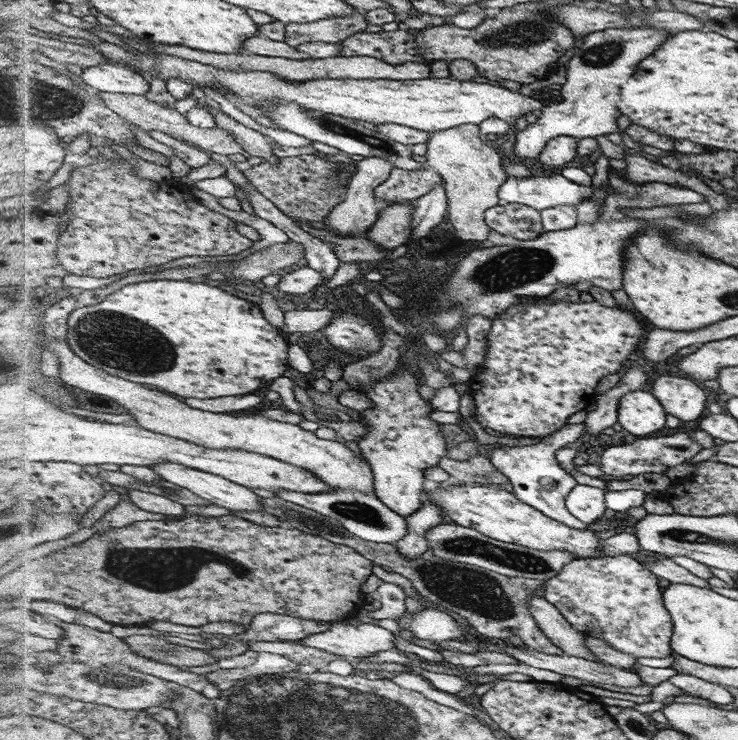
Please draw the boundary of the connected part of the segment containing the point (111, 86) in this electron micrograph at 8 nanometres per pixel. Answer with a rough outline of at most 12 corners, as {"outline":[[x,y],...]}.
{"outline":[[120,64],[92,66],[81,80],[101,94],[145,95],[150,81]]}

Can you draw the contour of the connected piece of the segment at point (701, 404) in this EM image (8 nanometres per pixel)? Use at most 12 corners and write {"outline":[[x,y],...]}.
{"outline":[[659,376],[652,395],[682,422],[711,400],[694,380]]}

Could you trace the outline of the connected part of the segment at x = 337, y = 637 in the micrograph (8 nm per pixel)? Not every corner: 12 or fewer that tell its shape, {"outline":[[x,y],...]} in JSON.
{"outline":[[343,619],[296,643],[355,661],[395,649],[390,630]]}

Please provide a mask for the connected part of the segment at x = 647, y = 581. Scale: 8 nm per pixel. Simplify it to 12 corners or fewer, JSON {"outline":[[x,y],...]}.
{"outline":[[630,555],[577,558],[544,598],[582,635],[672,656],[654,572]]}

